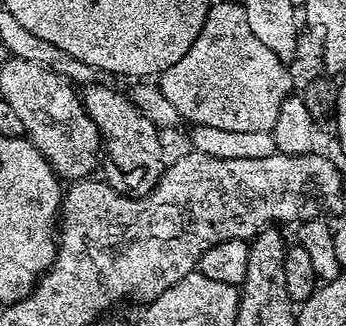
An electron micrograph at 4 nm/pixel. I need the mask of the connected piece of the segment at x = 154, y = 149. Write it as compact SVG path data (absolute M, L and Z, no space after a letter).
M103 82L89 84L83 89L82 99L84 101L84 113L94 122L94 126L98 126L100 138L102 141L102 179L114 190L118 190L118 194L123 196L145 196L150 194L150 190L154 190L154 186L158 186L158 182L162 178L166 167L166 159L164 160L164 144L160 141L162 136L161 129L156 127L154 122L150 122L150 118L146 118L146 114L142 114L142 110L138 110L138 106L133 104L127 95L124 96L114 88L107 88Z

